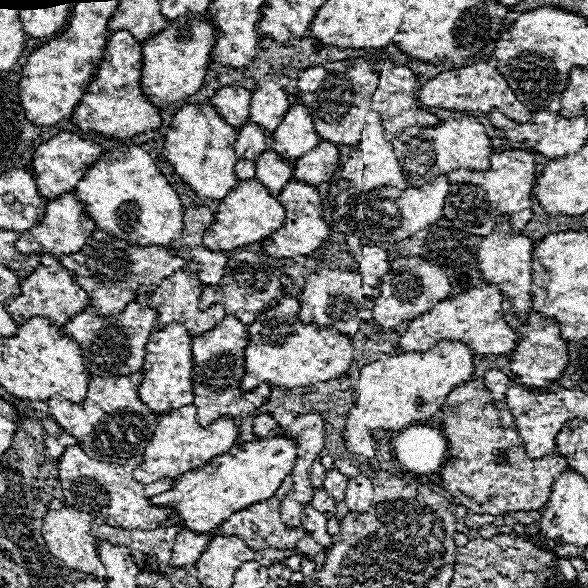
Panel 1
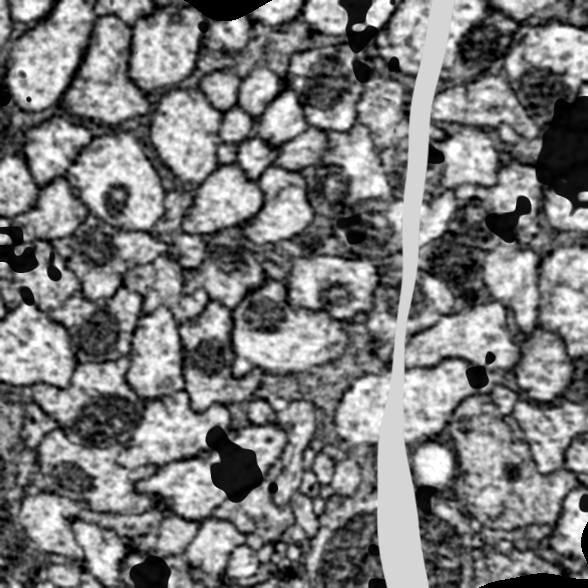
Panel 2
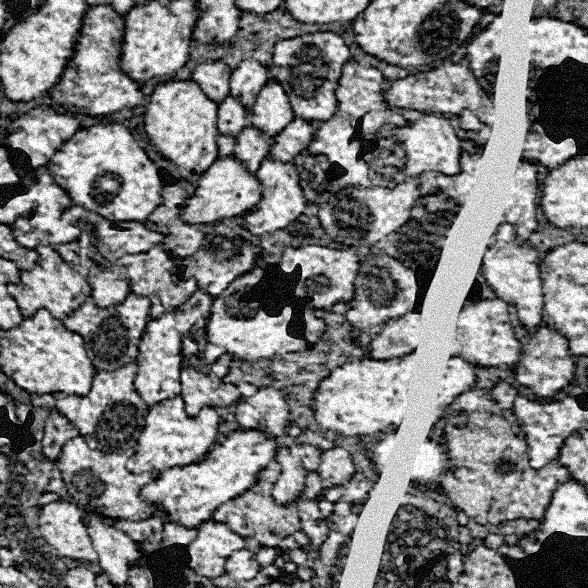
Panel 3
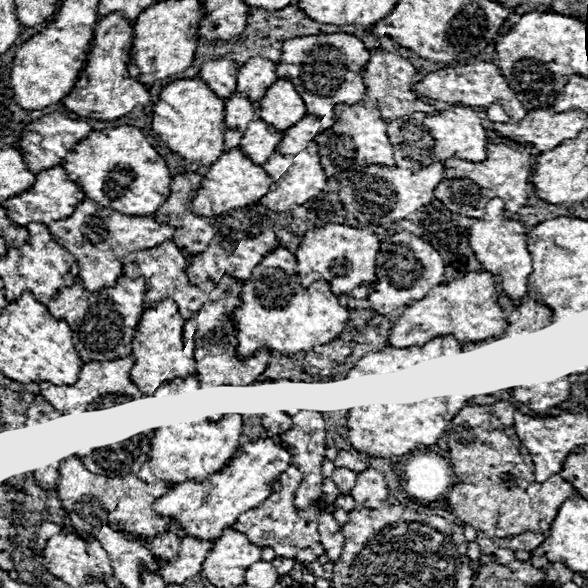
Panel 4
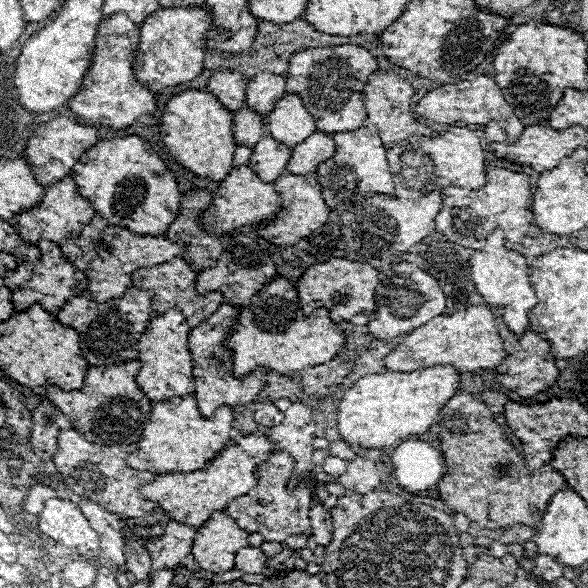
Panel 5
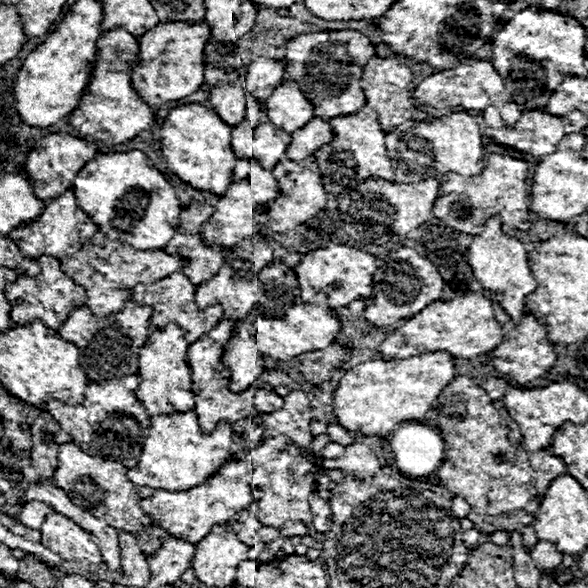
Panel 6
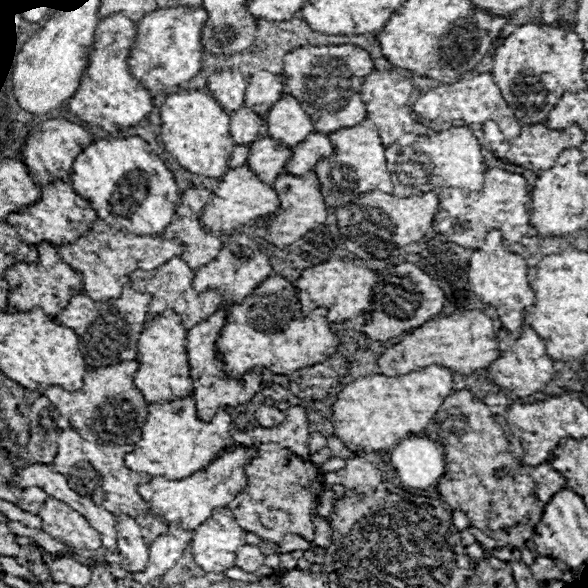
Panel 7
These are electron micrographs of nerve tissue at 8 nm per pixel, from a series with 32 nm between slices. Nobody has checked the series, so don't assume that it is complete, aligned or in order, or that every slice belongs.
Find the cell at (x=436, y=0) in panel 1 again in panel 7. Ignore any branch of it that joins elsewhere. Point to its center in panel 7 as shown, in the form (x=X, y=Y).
(x=438, y=35)

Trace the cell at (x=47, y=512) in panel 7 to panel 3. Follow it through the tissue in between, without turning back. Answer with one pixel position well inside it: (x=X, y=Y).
(x=62, y=524)

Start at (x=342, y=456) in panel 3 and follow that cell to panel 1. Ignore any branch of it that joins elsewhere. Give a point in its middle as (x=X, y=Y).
(x=361, y=493)

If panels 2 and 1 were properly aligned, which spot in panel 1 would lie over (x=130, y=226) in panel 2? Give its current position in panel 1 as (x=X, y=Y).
(x=144, y=241)

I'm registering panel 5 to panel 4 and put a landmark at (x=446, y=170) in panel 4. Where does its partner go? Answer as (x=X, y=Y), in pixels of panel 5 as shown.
(x=447, y=198)

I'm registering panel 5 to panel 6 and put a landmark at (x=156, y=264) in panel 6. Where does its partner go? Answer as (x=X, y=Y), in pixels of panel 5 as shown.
(x=155, y=250)

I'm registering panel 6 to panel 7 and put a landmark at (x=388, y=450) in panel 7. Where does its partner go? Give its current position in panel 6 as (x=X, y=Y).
(x=387, y=436)

